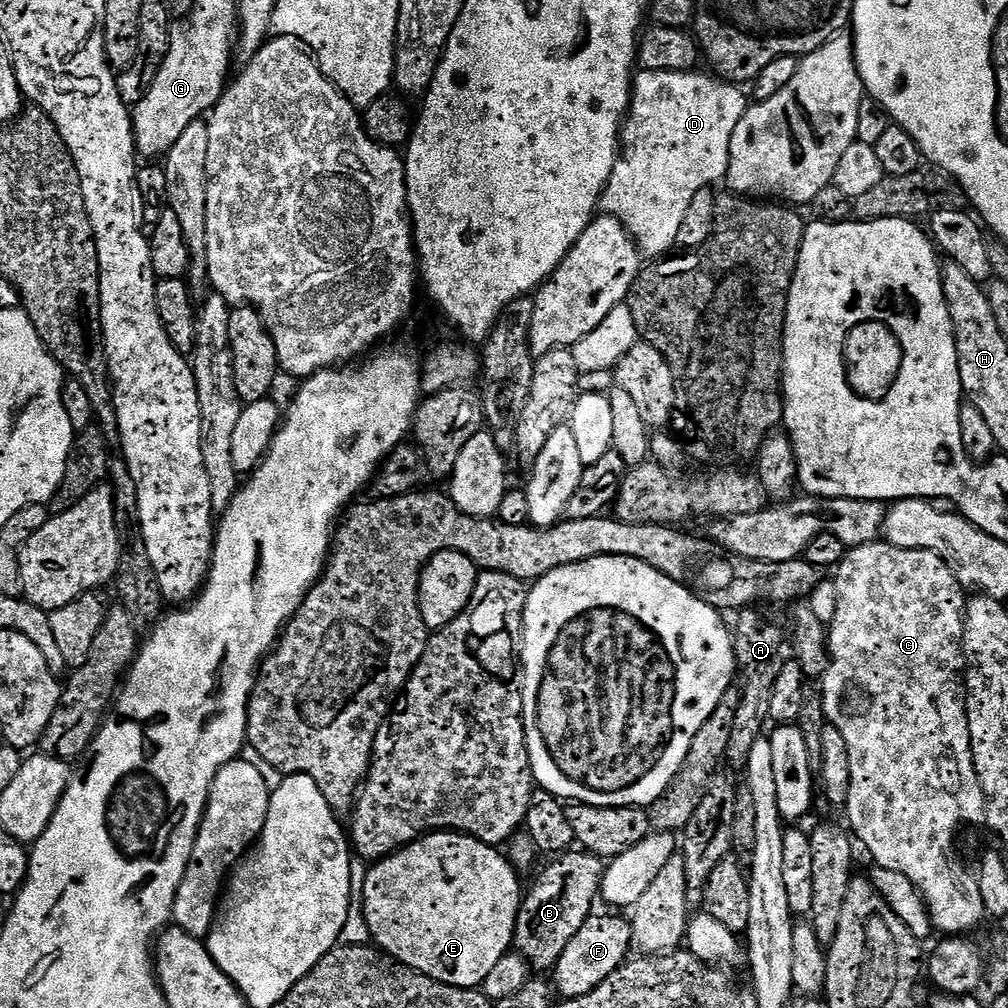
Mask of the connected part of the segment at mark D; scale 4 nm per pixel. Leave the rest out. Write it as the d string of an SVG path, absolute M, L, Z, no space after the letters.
M700 70L690 72L635 73L632 81L632 103L620 133L620 155L614 162L600 208L613 216L632 235L636 247L645 257L660 258L677 247L678 226L686 218L694 194L703 188L712 188L728 174L730 138L734 126L742 122L750 100L744 97L745 89L715 75L703 76Z

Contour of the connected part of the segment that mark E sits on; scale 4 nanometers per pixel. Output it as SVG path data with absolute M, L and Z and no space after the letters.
M443 830L430 832L405 848L396 849L392 855L375 861L369 867L368 877L364 883L364 917L366 926L370 926L371 943L387 956L395 958L399 964L405 964L408 968L418 970L438 982L449 984L455 988L479 989L483 985L486 974L490 974L490 970L494 970L494 966L498 966L501 958L509 955L510 949L513 947L516 919L522 907L522 888L520 892L519 879L521 880L521 877L512 867L512 861L499 847L483 844L478 838L465 836L463 832L445 832Z

